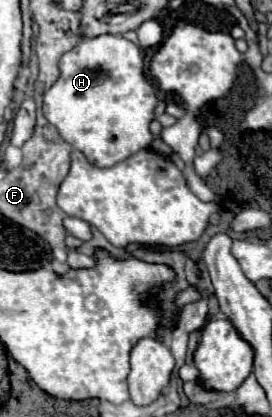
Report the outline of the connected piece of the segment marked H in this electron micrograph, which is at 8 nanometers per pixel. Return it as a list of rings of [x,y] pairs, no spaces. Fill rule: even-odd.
[[[103,34],[97,38],[85,38],[63,54],[59,60],[59,78],[43,96],[43,116],[59,130],[61,138],[75,150],[83,152],[93,166],[107,168],[123,162],[137,150],[151,146],[153,134],[149,124],[155,118],[157,100],[157,90],[145,76],[143,50],[119,34]]]

